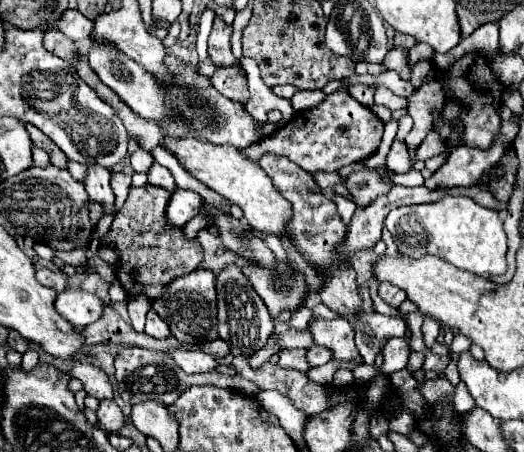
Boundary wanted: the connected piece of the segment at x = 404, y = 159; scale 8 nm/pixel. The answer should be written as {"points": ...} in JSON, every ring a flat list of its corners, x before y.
{"points":[[393,140,393,146,387,154,387,162,385,162,389,168,393,168,393,172,399,172,399,174,405,174,411,170,411,160,409,160,409,154,407,154,407,146,403,142,397,142]]}

